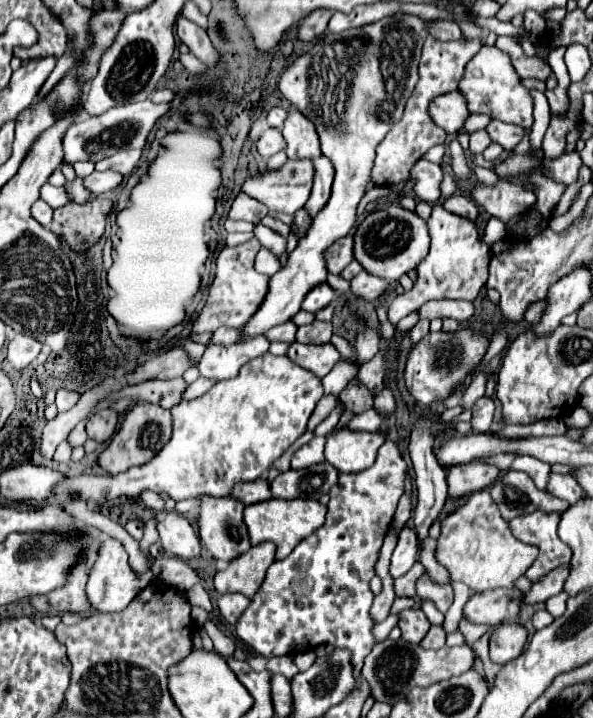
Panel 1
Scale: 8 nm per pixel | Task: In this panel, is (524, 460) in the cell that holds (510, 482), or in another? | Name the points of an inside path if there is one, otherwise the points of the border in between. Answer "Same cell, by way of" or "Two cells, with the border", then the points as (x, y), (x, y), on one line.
Two cells, with the border (509, 470), (522, 471), (527, 473), (527, 475), (531, 477), (533, 483), (535, 483), (538, 489), (546, 490)

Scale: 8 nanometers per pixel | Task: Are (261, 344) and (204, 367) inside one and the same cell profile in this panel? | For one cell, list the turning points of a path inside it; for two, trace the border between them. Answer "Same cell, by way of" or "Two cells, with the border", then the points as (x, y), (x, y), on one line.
Same cell, by way of (215, 361)

